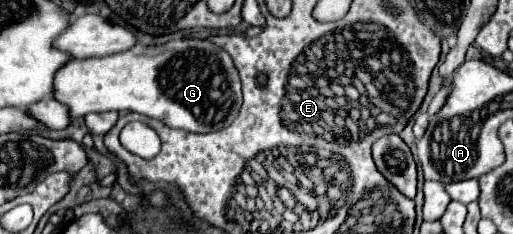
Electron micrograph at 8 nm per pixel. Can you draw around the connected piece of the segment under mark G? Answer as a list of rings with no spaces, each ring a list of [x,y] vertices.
[[[181,38],[151,48],[137,44],[123,54],[103,58],[69,60],[55,74],[53,98],[69,108],[71,118],[83,118],[89,112],[109,112],[109,110],[139,112],[171,128],[187,132],[215,132],[227,128],[235,120],[241,108],[241,82],[227,52],[221,52],[221,48],[213,48],[213,44],[199,38]]]

